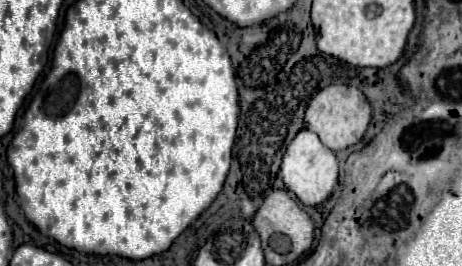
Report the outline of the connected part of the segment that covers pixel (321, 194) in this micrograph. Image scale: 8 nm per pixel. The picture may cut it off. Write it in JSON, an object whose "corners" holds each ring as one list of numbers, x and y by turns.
{"corners":[[303,128,303,130,297,132,293,142,287,146,287,150,283,154,283,162,281,162,279,174,281,174,287,190,291,190,305,206,319,206,319,204,323,204,329,198,329,194,337,186,339,168,337,168,335,152,329,150,319,140,319,136,315,132]]}

